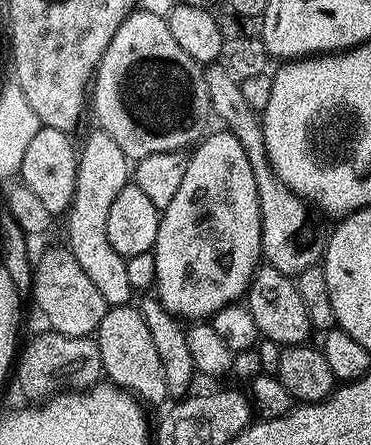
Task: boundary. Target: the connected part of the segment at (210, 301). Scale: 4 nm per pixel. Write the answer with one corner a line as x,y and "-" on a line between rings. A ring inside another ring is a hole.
221,129
215,135
207,134
189,152
184,169
184,181
180,181
180,189
176,189
176,197
172,197
172,205
168,205
162,212
158,221
158,232
154,242
152,260
154,259
154,279
158,282
156,297
168,309
168,313
177,315
182,321
206,321
226,310
227,307
239,302
250,289
250,282
255,273
258,272
263,262
262,253
262,218
260,217
260,201
256,189
256,177
252,173
252,165
248,161
248,153
244,153
244,145
240,143
234,132
229,129

